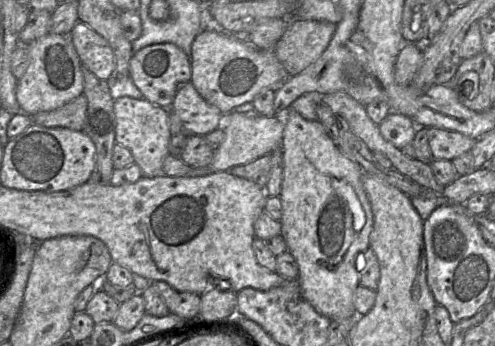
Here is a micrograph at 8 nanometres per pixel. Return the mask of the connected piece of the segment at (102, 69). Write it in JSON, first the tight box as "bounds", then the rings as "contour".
{"bounds":[69,21,115,81],"contour":[[[78,21],[69,34],[80,62],[97,78],[108,81],[115,74],[115,56],[109,43],[85,23]]]}

